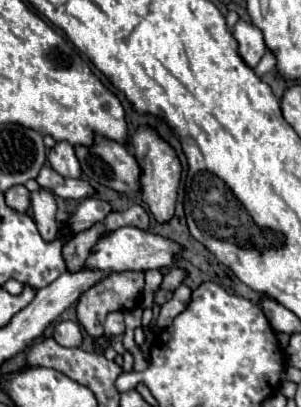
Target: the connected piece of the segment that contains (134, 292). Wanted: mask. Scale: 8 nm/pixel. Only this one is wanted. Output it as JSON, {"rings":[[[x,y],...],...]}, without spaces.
{"rings":[[[127,271],[127,273],[111,273],[111,277],[103,277],[103,281],[99,281],[99,285],[93,285],[91,289],[83,291],[79,301],[77,301],[77,319],[79,323],[85,327],[85,331],[95,337],[101,339],[103,337],[103,323],[105,315],[113,311],[131,311],[135,307],[141,305],[141,293],[145,287],[145,275],[143,271]]]}

